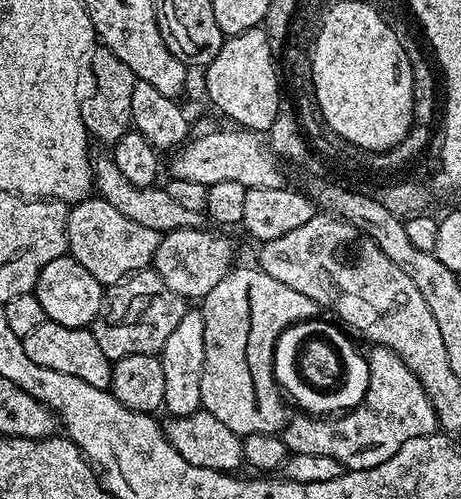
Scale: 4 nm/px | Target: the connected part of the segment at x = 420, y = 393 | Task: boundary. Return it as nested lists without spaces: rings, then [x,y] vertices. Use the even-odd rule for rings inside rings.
[[[378,345],[369,350],[366,353],[368,386],[360,404],[331,419],[324,415],[289,416],[282,430],[289,454],[330,455],[330,459],[338,459],[345,470],[369,469],[386,463],[409,439],[437,432],[436,412],[418,375],[402,363],[393,349]]]

